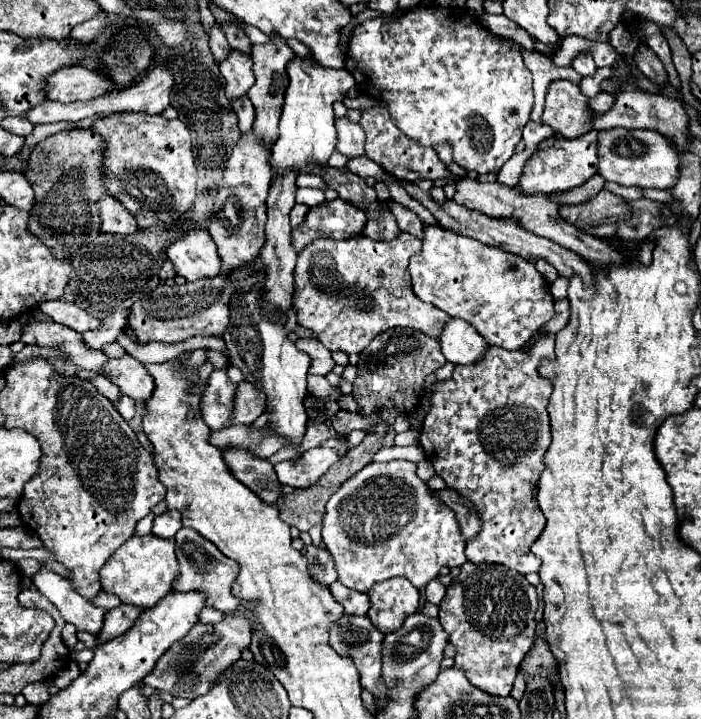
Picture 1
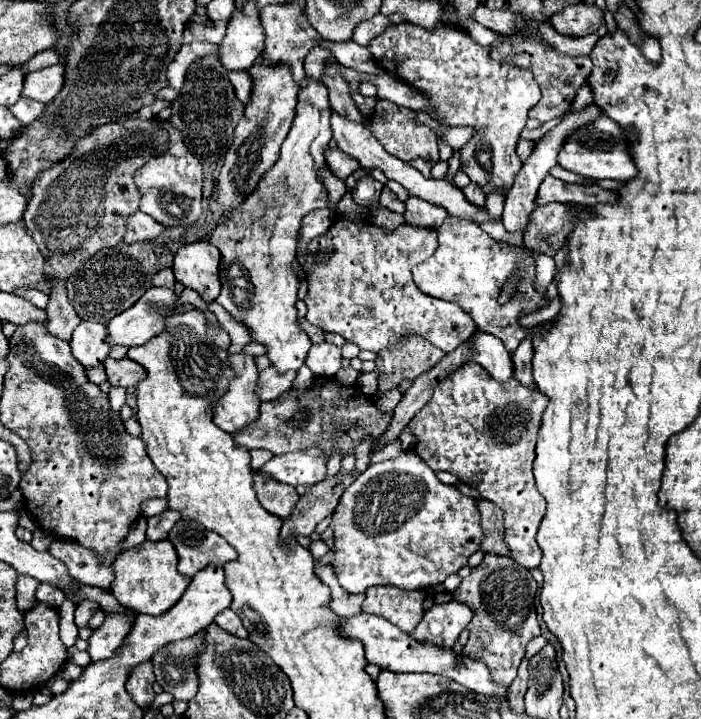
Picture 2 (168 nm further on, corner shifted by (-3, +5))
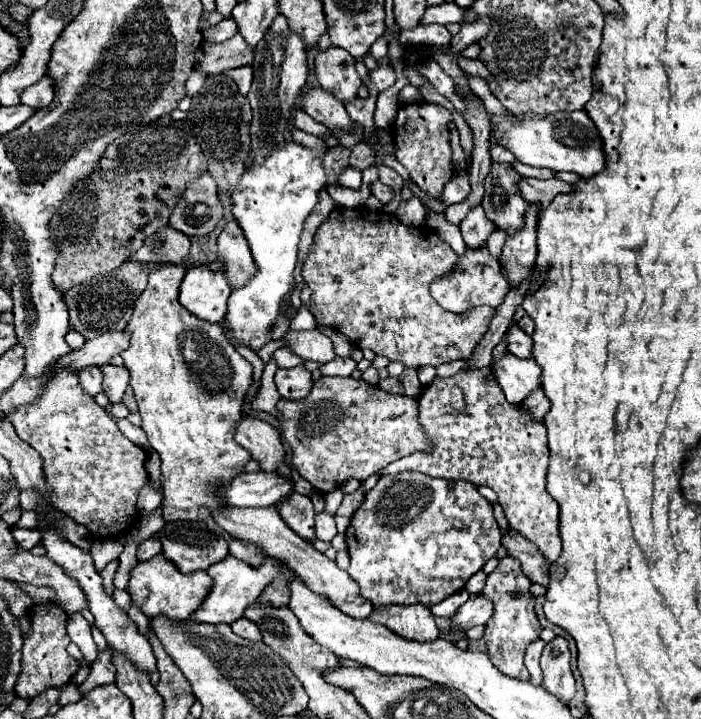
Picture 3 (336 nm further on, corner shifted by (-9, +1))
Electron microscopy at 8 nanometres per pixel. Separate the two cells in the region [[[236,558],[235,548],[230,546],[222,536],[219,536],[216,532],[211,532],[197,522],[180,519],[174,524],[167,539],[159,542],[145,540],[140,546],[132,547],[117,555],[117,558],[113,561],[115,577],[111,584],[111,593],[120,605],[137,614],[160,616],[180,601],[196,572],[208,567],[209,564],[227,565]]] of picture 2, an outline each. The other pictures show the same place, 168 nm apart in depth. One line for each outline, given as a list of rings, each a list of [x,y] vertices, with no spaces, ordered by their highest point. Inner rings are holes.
[[[178,520],[167,539],[178,555],[177,569],[183,576],[193,577],[209,564],[227,565],[237,558],[235,548],[222,536],[192,520]]]
[[[168,539],[159,542],[145,540],[140,546],[119,553],[113,561],[115,577],[111,593],[120,605],[137,614],[160,616],[180,601],[192,581],[191,576],[183,576],[178,572],[177,564],[178,555]]]

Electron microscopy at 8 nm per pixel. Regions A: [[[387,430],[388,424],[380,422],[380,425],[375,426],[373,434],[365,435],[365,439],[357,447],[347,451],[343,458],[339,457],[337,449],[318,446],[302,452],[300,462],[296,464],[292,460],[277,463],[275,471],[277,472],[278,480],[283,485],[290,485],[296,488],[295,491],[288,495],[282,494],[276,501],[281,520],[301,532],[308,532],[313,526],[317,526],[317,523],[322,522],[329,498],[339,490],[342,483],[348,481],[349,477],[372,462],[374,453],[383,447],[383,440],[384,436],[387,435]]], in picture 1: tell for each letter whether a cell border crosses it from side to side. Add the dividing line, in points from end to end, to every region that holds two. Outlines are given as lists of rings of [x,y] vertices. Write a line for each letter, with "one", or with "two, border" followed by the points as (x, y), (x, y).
A: two, border (339, 457), (313, 484), (304, 488), (296, 488)

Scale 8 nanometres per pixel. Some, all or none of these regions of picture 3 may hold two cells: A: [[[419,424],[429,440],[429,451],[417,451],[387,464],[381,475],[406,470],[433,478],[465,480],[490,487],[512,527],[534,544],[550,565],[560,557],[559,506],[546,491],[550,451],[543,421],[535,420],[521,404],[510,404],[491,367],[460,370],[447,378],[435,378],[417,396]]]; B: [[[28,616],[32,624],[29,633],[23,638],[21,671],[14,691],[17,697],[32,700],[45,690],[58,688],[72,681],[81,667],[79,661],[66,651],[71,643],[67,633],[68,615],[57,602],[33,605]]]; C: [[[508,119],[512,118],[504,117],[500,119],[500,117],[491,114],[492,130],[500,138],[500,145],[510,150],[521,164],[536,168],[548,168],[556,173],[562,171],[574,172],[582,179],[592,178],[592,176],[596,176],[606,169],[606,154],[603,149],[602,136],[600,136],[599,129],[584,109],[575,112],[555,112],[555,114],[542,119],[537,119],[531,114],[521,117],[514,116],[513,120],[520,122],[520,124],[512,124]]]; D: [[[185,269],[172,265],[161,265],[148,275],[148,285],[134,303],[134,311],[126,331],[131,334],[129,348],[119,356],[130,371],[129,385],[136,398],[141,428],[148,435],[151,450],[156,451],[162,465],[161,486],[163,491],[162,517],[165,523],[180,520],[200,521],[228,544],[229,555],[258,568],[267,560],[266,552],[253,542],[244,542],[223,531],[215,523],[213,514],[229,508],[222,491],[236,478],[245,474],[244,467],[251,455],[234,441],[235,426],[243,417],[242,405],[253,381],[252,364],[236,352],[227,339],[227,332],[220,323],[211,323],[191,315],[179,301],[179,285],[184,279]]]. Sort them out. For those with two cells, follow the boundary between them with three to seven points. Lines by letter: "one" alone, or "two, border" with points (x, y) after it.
A: one
B: one
C: one
D: one

